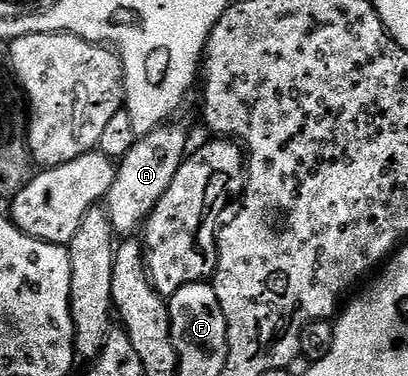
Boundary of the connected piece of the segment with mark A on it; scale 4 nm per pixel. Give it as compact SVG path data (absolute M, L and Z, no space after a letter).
M175 124L158 125L152 133L142 134L135 146L118 162L113 187L109 187L105 198L105 208L116 234L134 234L131 232L138 225L140 228L146 222L157 207L161 195L169 191L169 183L173 183L173 175L177 175L177 171L188 156L187 129L183 125Z

